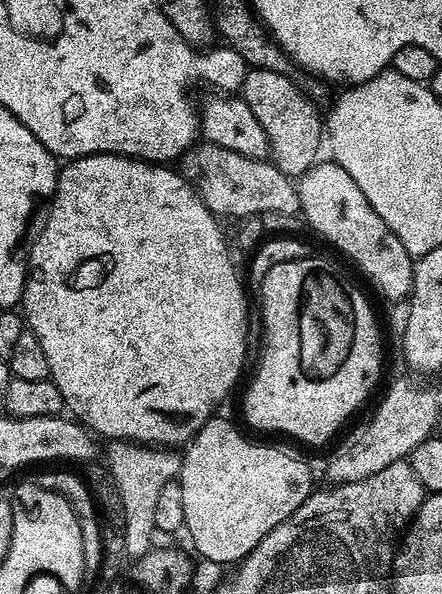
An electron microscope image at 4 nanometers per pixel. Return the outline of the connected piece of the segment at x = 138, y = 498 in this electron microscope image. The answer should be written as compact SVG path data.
M112 441L107 446L108 471L116 482L116 495L124 510L124 547L132 557L139 557L153 550L152 535L157 534L154 509L162 489L179 476L181 456L175 450L143 443Z

